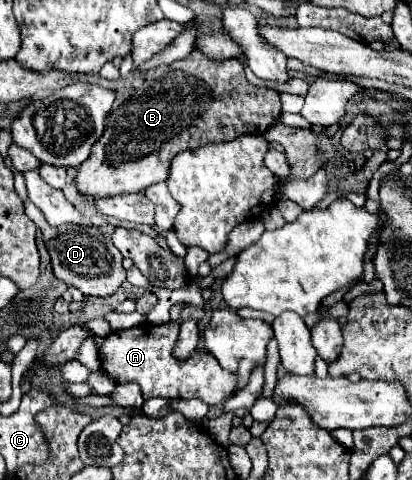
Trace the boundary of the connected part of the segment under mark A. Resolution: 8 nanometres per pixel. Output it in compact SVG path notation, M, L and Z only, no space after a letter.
M179 322L167 324L139 324L129 330L119 330L107 336L105 344L99 350L103 370L115 382L137 382L141 384L143 398L161 396L167 400L175 398L199 398L205 404L223 404L237 392L237 378L221 368L221 364L209 354L209 350L193 350L193 354L185 360L177 360L173 356L173 348L179 340Z

